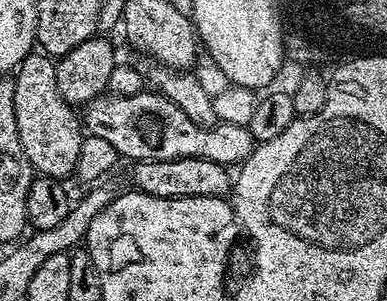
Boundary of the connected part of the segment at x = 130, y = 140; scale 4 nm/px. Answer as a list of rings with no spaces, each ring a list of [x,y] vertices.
[[[142,91],[139,95],[126,97],[96,97],[84,106],[83,125],[90,134],[107,139],[118,158],[130,157],[130,162],[133,163],[194,157],[233,167],[244,161],[255,148],[248,128],[220,123],[207,129],[199,127],[191,123],[187,115],[183,115],[183,111],[174,101],[156,91]]]

